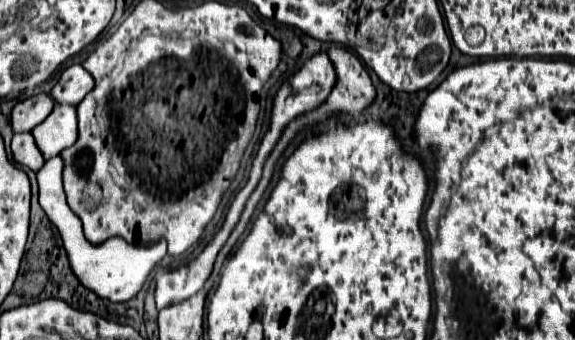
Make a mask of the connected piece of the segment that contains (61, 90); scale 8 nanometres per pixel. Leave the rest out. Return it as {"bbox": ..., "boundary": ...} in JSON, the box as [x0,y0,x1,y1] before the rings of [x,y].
{"bbox":[50,64,94,106],"boundary":[[[74,64],[62,72],[50,96],[56,104],[76,106],[92,88],[94,88],[94,78],[80,64]]]}

